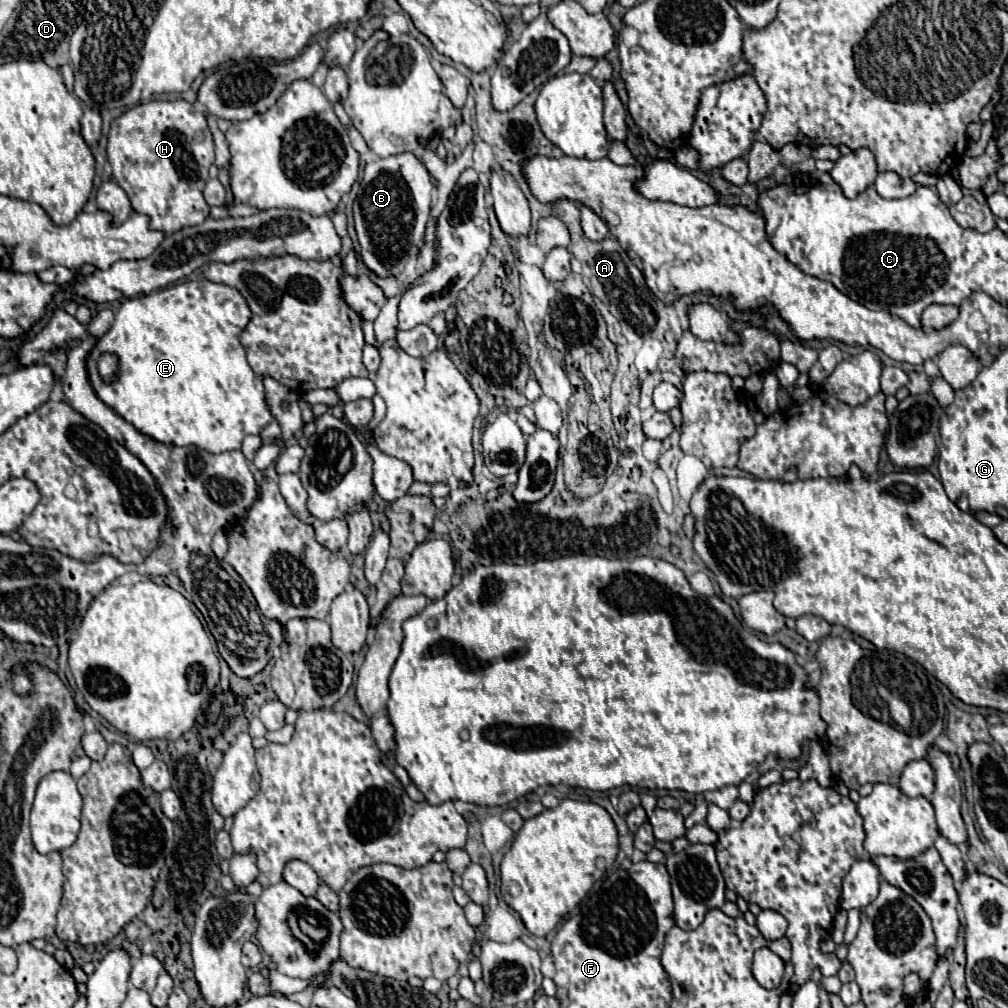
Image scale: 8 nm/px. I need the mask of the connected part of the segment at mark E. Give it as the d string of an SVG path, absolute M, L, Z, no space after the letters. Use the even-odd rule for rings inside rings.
M201 279L201 281L185 281L185 283L179 283L179 285L173 285L173 287L167 287L167 289L159 289L159 291L153 291L149 295L141 295L141 297L133 297L133 299L125 299L119 313L115 315L115 323L113 327L97 341L97 345L93 347L89 359L87 359L87 373L89 373L89 379L91 379L91 385L95 389L95 393L99 395L99 399L109 405L113 411L119 411L119 415L129 421L139 433L163 443L163 445L177 445L177 447L187 447L187 445L195 445L199 449L205 449L209 453L225 453L225 451L233 451L233 449L241 449L241 441L243 437L247 435L257 435L267 423L273 421L271 413L269 413L269 407L265 403L265 391L263 391L263 383L259 377L255 377L253 369L249 367L247 359L245 359L245 349L243 345L239 343L239 335L243 333L243 329L247 327L251 319L251 309L245 301L245 297L229 287L229 285L219 285L219 283L213 283L213 281L207 281L207 279ZM103 353L113 353L117 355L119 359L119 365L117 365L117 379L111 381L111 383L105 383L103 377L99 375L97 371L97 361Z

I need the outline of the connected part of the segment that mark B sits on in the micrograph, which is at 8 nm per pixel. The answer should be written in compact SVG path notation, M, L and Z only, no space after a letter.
M401 153L387 159L377 159L365 165L363 179L361 179L361 197L353 203L353 219L355 219L357 239L361 245L361 251L359 251L361 259L365 267L373 271L377 277L401 277L407 263L419 253L423 245L425 225L429 221L433 189L435 187L431 185L429 171L413 153Z

